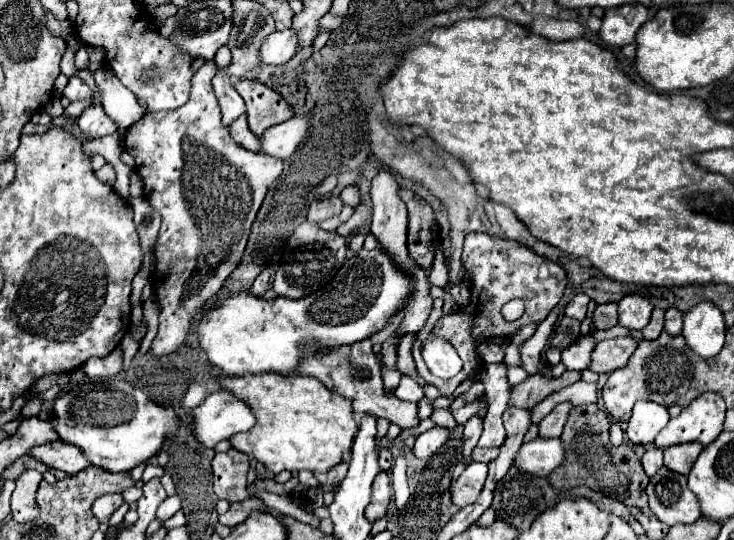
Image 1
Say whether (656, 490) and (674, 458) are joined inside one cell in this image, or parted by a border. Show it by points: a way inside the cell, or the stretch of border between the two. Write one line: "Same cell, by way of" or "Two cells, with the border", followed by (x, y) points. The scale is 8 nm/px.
Two cells, with the border (664, 465), (667, 468), (670, 468), (673, 472), (688, 475)

